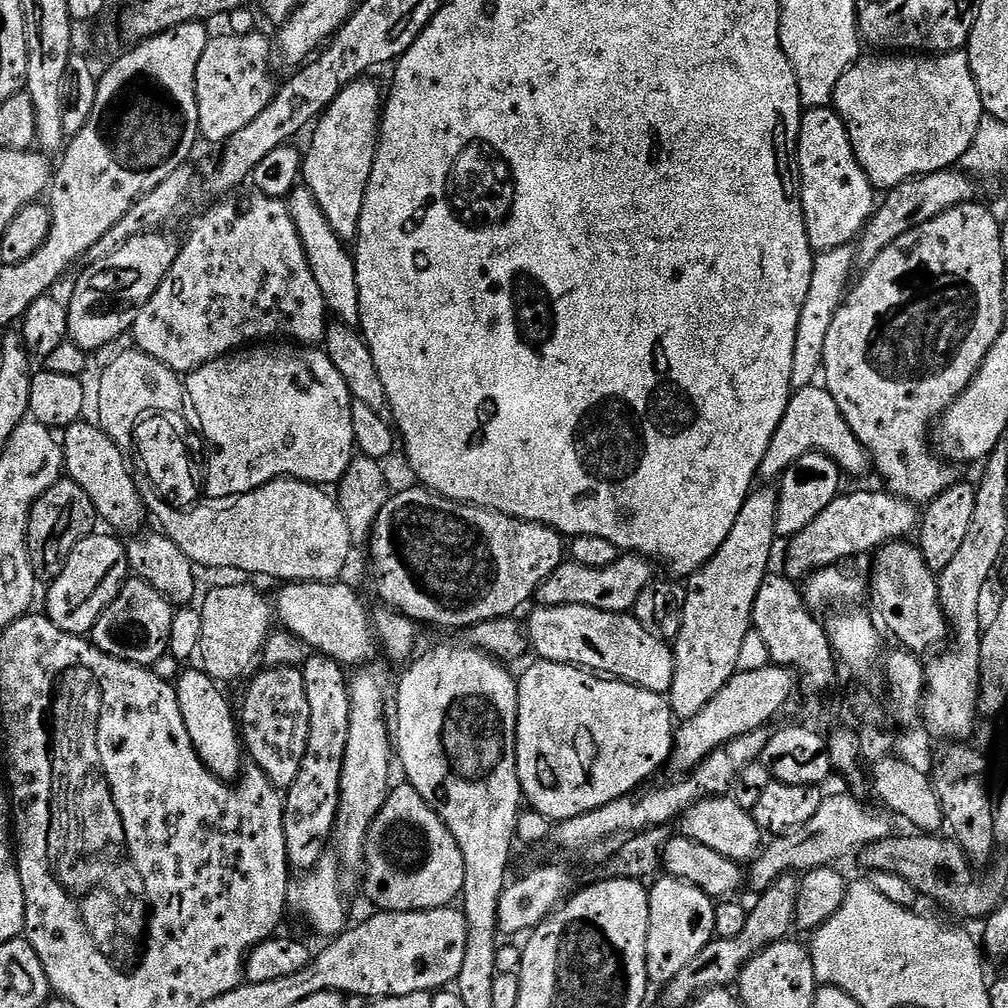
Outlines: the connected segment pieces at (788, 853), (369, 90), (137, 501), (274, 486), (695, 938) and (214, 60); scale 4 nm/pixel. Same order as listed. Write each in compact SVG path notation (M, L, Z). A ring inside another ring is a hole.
M844 792L838 793L837 796L825 795L822 806L818 806L818 814L814 814L810 822L792 832L769 839L772 840L769 844L767 841L766 847L751 861L747 869L747 887L752 887L753 893L759 894L771 887L778 878L789 874L805 874L816 868L835 865L835 860L840 860L843 856L855 857L866 845L882 842L882 838L893 835L894 820L887 811L876 808L867 808L862 801L855 800Z
M361 78L348 84L311 129L312 149L302 156L302 184L322 206L326 222L343 242L352 242L360 230L362 202L374 170L376 145L380 143L382 88Z
M81 422L63 429L62 447L67 479L73 480L75 484L82 486L82 490L86 490L86 494L90 494L90 502L94 502L97 517L103 523L105 520L110 527L117 528L112 530L117 533L139 533L145 527L146 501L140 494L136 477L119 446L104 433L103 428L92 424Z
M271 480L258 490L235 497L227 506L201 506L189 512L180 512L176 516L165 516L162 520L162 532L175 544L182 546L182 554L189 556L193 564L201 569L233 568L236 572L269 576L275 582L336 582L343 577L340 575L343 574L348 559L354 555L354 549L344 511L333 497L331 500L324 492L327 491L323 487L308 484L305 480Z
M664 874L656 882L648 888L650 926L646 938L646 970L653 985L663 986L690 967L716 936L716 904L713 897L685 880Z
M260 30L241 36L225 34L213 35L208 41L206 50L198 62L196 71L196 101L198 102L198 122L200 123L200 136L208 139L210 143L223 145L242 126L250 126L266 106L270 106L273 96L276 95L277 81L272 81L272 56L274 60L274 44L271 39L263 36Z

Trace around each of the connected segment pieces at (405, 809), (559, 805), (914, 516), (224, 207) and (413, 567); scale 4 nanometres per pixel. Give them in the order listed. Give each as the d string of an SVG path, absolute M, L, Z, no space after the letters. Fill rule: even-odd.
M401 783L401 788L393 787L389 791L382 810L378 812L370 830L368 841L364 847L364 892L368 900L381 912L421 912L427 908L446 908L452 900L464 890L466 866L462 858L462 850L458 850L458 842L454 834L442 822L442 818L414 790L411 784Z
M537 659L524 673L519 673L516 689L518 690L518 726L516 727L516 765L520 779L520 791L523 799L530 803L531 811L542 814L553 822L578 818L598 806L606 806L618 798L635 793L643 780L648 780L660 767L669 763L672 755L674 739L674 717L672 705L659 692L651 692L639 688L637 684L626 684L615 678L605 678L603 675L576 668L572 664L559 664L549 660Z
M884 490L880 492L841 493L806 526L797 536L787 541L788 557L784 560L783 571L793 580L800 582L818 572L822 568L839 565L840 560L846 560L860 554L873 553L883 544L893 540L905 539L911 531L917 529L920 512L917 505L895 496Z
M240 190L235 194L228 194L220 198L220 201L193 226L188 241L180 244L180 252L174 258L174 266L170 266L166 278L162 278L158 290L150 298L150 302L146 302L146 306L142 306L138 318L134 322L130 333L130 339L136 343L133 345L150 358L162 362L162 366L166 366L171 372L187 374L200 368L206 362L222 358L253 342L268 342L273 338L283 338L285 341L295 342L300 346L320 346L324 343L324 335L330 323L330 313L322 298L322 290L318 290L318 281L314 278L314 274L310 274L310 262L306 258L306 250L298 238L298 230L294 226L294 218L290 214L287 203L255 190L244 191Z
M423 487L408 488L405 492L389 495L386 506L378 514L378 518L372 527L372 576L376 579L376 592L389 604L393 613L406 616L409 620L415 620L417 625L433 624L436 628L461 628L467 630L475 624L481 624L487 620L503 620L516 614L527 600L535 597L540 583L550 573L558 570L560 564L566 560L566 540L560 533L555 532L545 524L535 524L529 520L515 520L501 512L493 512L487 508L478 508L470 504L461 504L459 500L447 500L445 496L438 496L435 492Z

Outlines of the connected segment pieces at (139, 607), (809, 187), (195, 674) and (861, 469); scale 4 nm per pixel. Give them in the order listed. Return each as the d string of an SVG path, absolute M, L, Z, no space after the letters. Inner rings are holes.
M125 580L120 597L111 604L92 627L92 645L119 660L141 666L155 666L158 658L169 655L170 622L174 606L154 586L144 580Z
M835 107L810 108L801 115L800 133L796 139L795 167L798 169L800 204L804 207L804 225L813 253L829 252L835 248L851 245L864 231L878 203L877 189L862 170L852 149L850 134L837 114Z
M199 667L192 668L189 672L188 669L181 671L175 677L174 687L180 713L186 722L186 730L198 758L219 780L235 781L241 775L246 756L242 751L242 737L234 708L228 705L228 700L220 689L223 687L217 681L211 680Z
M823 386L798 388L793 391L791 400L786 406L786 414L782 414L782 422L778 422L778 430L774 430L774 438L770 438L770 446L760 463L759 479L764 482L776 482L798 458L811 452L821 452L831 458L840 467L841 473L852 476L864 476L870 472L868 451L854 438L854 430L842 418L842 410L838 410L838 402Z

